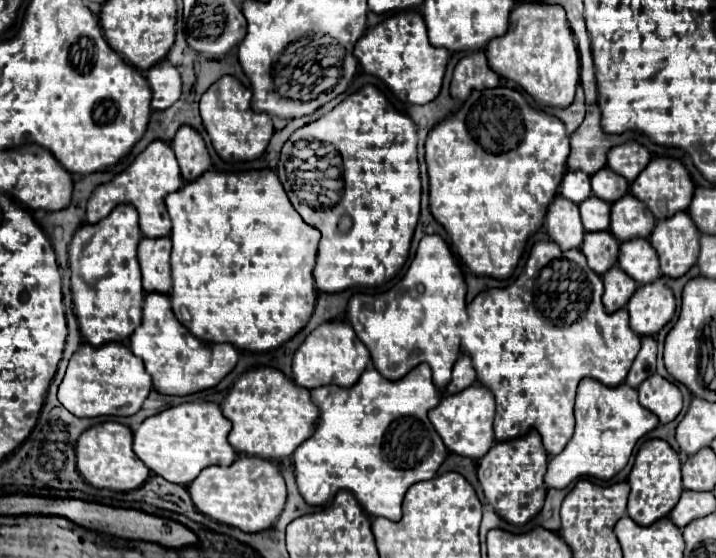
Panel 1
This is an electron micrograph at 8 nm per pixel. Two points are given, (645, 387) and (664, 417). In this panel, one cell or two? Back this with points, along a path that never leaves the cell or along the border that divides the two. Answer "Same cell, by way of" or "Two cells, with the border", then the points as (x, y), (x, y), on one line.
Same cell, by way of (642, 397), (645, 402), (663, 414)

